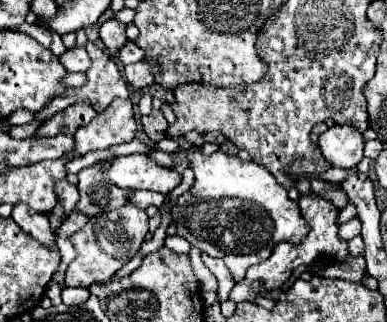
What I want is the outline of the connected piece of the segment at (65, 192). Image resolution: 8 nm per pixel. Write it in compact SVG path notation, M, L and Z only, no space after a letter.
M61 181L61 183L57 183L57 185L55 185L55 191L57 191L57 197L59 197L59 201L61 201L61 203L63 203L63 207L65 207L65 213L69 215L69 213L73 211L75 203L79 201L77 187L69 185L67 181Z

